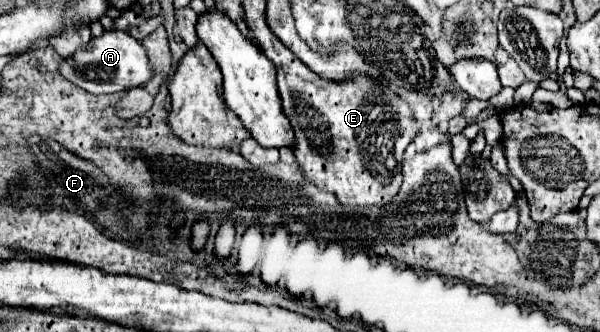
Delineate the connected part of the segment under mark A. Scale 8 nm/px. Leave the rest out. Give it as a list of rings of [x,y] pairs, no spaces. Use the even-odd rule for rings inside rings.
[[[122,30],[104,32],[100,38],[92,38],[74,58],[64,58],[58,72],[74,86],[84,88],[90,94],[112,94],[124,92],[134,86],[142,86],[152,78],[152,68],[142,44]]]

